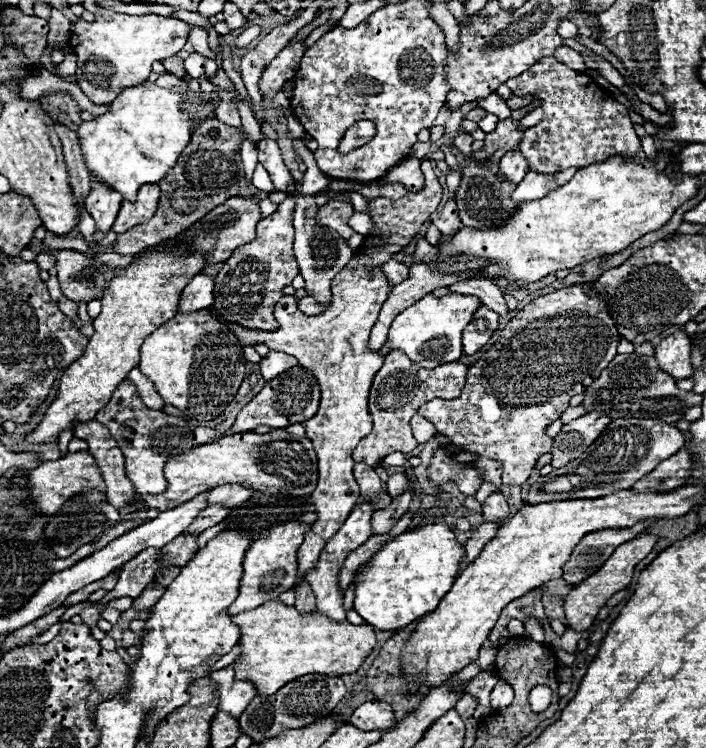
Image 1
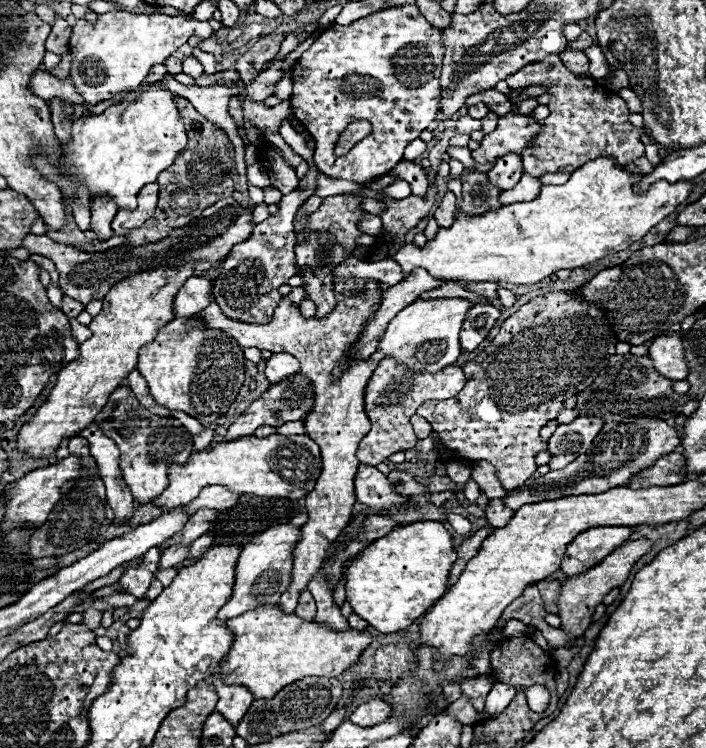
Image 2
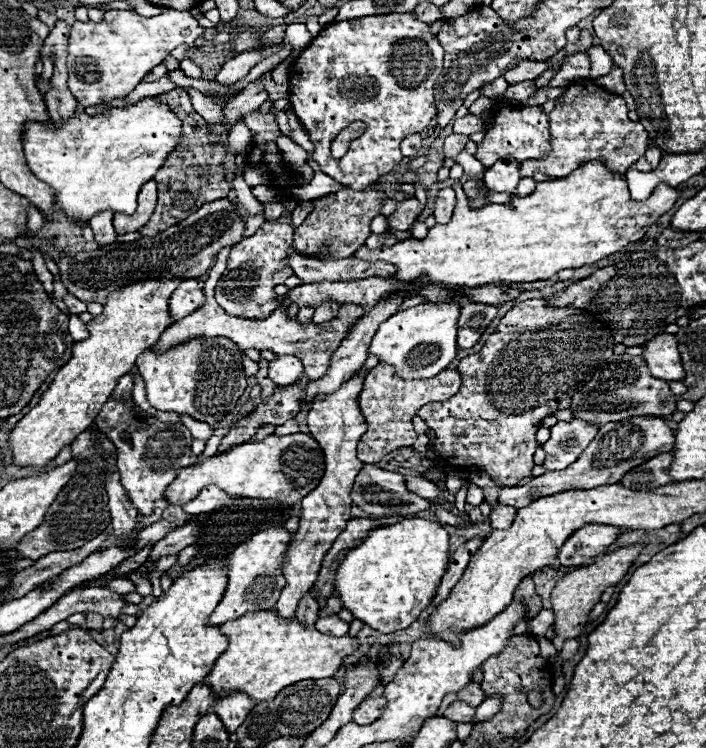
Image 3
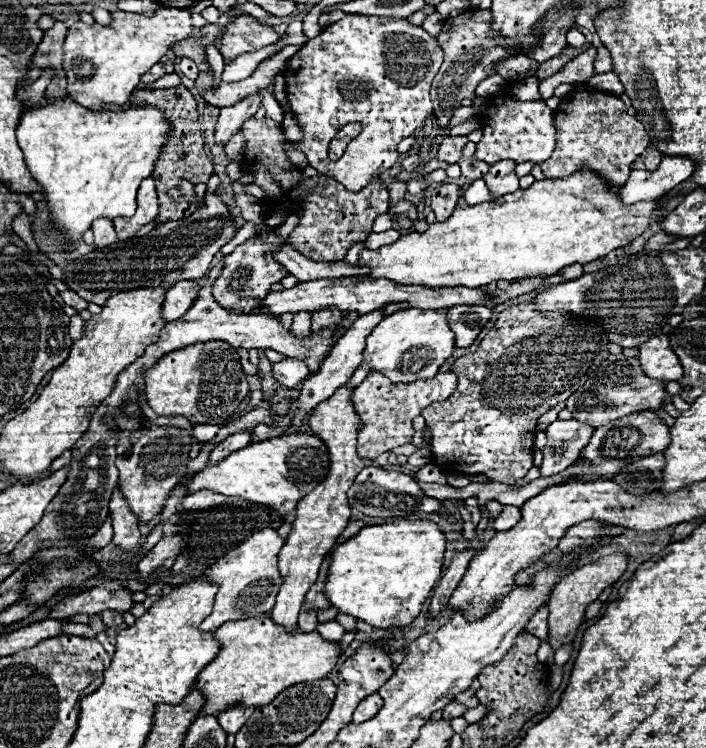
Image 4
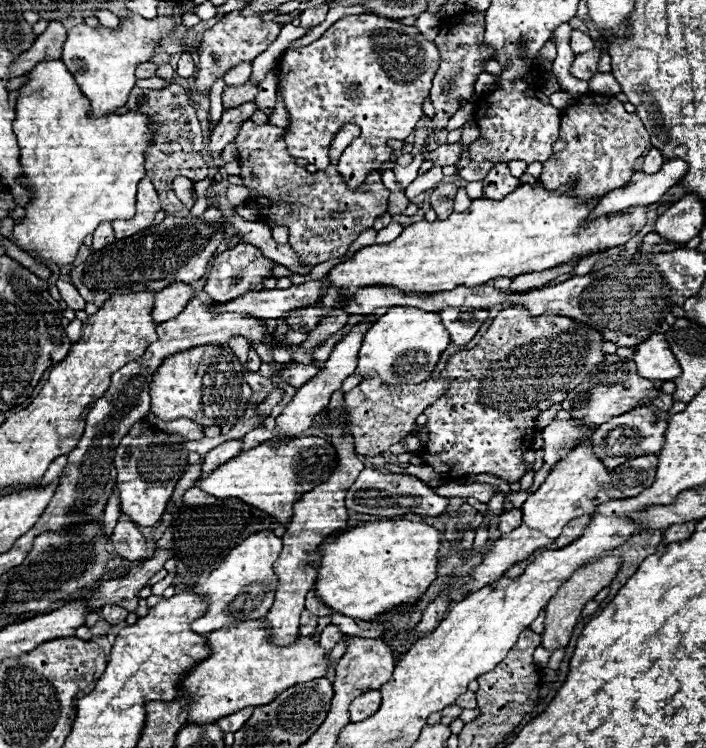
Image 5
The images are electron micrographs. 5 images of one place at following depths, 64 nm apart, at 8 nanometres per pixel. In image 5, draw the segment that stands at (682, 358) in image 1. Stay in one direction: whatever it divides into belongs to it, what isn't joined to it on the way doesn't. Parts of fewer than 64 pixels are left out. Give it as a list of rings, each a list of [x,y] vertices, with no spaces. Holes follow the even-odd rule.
[[[652,334],[646,342],[636,346],[634,362],[638,374],[648,380],[674,380],[680,376],[680,364],[668,348],[664,334]]]

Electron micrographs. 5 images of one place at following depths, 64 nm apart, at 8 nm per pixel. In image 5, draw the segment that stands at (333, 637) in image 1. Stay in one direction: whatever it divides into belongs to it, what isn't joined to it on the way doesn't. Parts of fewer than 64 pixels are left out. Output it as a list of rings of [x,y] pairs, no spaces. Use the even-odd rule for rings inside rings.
[[[262,618],[246,620],[208,634],[208,646],[212,650],[210,656],[182,680],[184,696],[192,698],[192,704],[188,706],[188,724],[210,724],[236,710],[270,704],[278,692],[294,684],[326,676],[326,670],[330,668],[330,654],[314,642],[312,636],[298,636],[294,644],[278,648],[268,640],[270,630],[262,626],[270,624]]]

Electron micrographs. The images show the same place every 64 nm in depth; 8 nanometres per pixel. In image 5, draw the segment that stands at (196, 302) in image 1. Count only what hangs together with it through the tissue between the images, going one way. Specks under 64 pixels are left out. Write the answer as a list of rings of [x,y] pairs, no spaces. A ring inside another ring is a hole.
[[[170,284],[168,288],[156,292],[156,302],[154,302],[154,320],[166,322],[172,320],[186,308],[188,300],[194,296],[194,290],[190,284]]]

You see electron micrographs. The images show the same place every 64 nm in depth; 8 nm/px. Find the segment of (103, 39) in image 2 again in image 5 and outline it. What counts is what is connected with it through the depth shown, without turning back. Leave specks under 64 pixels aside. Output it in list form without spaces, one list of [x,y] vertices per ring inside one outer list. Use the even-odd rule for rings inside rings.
[[[176,6],[168,14],[156,16],[154,20],[148,20],[130,12],[128,16],[120,18],[120,24],[116,30],[104,28],[104,26],[90,28],[84,22],[68,30],[62,62],[66,64],[68,72],[74,76],[82,96],[90,102],[94,118],[114,112],[116,108],[122,108],[126,104],[128,94],[138,80],[134,76],[136,66],[142,62],[150,62],[156,56],[156,50],[160,48],[162,40],[172,36],[174,30],[182,26],[182,16],[184,16],[184,10]]]

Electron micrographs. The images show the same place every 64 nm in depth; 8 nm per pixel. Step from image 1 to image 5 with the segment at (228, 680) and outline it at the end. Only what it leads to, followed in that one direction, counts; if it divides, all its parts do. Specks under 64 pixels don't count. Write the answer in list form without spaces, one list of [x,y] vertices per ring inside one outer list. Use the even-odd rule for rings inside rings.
[[[246,708],[246,710],[238,710],[230,716],[222,716],[222,720],[218,720],[216,724],[220,726],[222,732],[236,732],[238,728],[242,728],[242,724],[252,716],[252,708]]]

